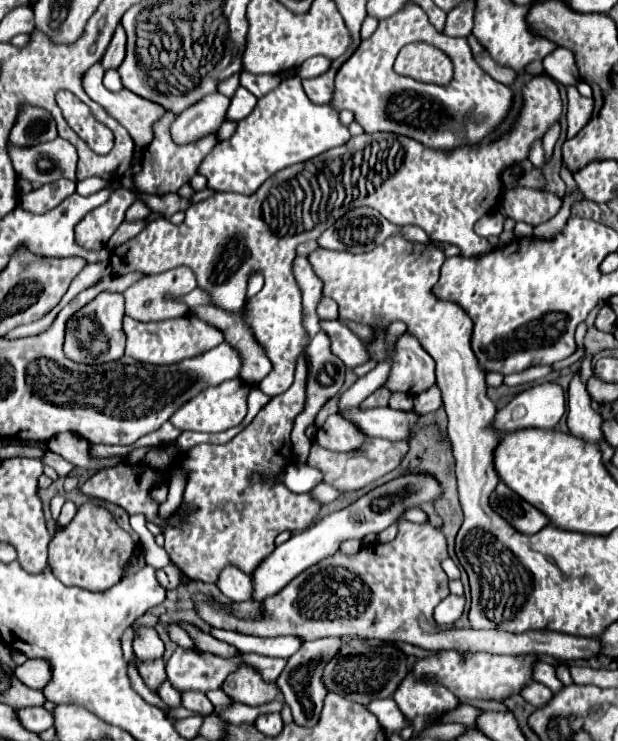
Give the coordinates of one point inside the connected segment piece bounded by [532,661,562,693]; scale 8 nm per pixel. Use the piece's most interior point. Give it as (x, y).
(544, 673)

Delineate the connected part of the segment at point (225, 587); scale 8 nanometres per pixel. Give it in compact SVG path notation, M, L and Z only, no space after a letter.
M226 565L224 571L220 571L216 585L228 599L250 599L252 595L250 575L240 571L236 565Z

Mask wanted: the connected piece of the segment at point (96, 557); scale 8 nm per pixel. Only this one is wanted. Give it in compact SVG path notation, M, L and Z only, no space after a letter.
M84 503L74 519L54 535L48 549L48 565L64 585L82 587L88 591L106 591L122 579L122 571L132 559L136 543L116 523L114 515L100 505Z

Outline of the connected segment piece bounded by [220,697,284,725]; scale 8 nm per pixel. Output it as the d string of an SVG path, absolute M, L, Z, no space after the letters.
M278 697L276 701L268 701L268 705L258 705L258 707L250 707L250 705L240 705L236 701L232 701L222 713L220 717L224 717L224 721L228 723L254 723L258 715L262 713L272 713L272 711L280 711L284 705L284 701Z

